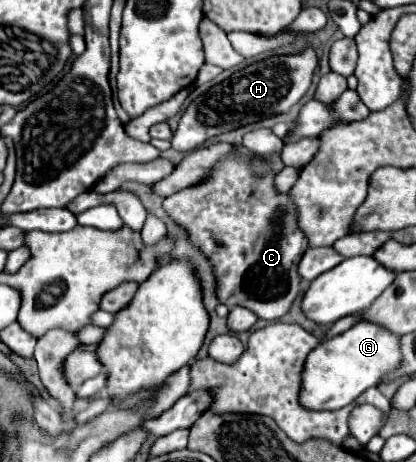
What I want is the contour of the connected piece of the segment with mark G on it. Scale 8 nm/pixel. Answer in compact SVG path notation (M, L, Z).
M358 322L350 330L318 344L306 358L298 402L306 410L338 410L354 402L366 388L376 386L378 380L400 366L400 338L388 334L376 324Z

